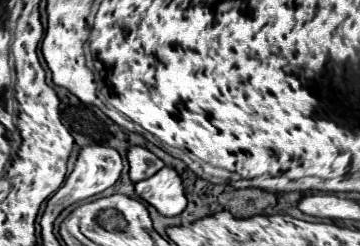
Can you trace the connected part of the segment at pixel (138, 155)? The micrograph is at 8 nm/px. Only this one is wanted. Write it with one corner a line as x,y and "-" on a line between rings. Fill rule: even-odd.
131,146
127,160
129,160
129,178
133,182
145,180
145,178
157,174
165,166
153,152
149,152
143,146

